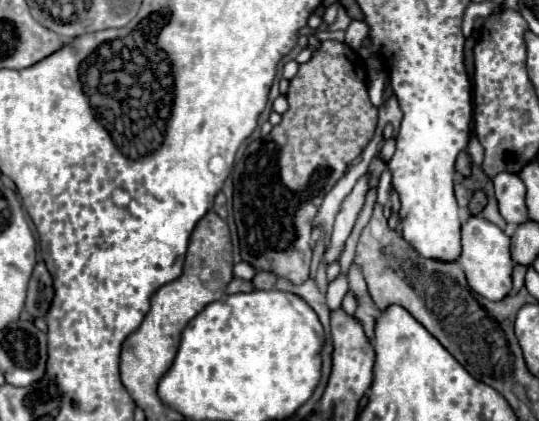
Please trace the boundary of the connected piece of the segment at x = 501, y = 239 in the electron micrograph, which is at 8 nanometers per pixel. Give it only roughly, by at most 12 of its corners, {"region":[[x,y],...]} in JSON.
{"region":[[469,217],[459,265],[475,293],[501,301],[513,287],[511,239]]}

